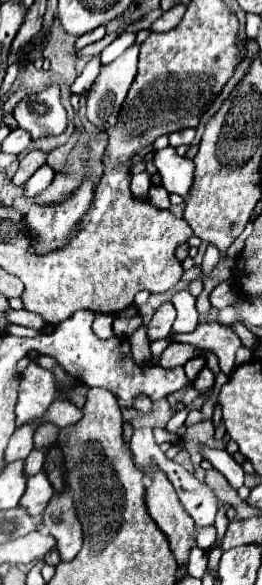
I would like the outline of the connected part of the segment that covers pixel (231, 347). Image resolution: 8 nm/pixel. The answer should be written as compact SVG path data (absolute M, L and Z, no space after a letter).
M206 322L200 324L194 332L190 334L172 334L171 340L173 342L192 344L196 348L202 350L210 350L218 356L220 360L220 368L226 376L232 374L234 370L234 356L236 350L240 348L240 338L232 332L232 328L222 326L218 322Z

